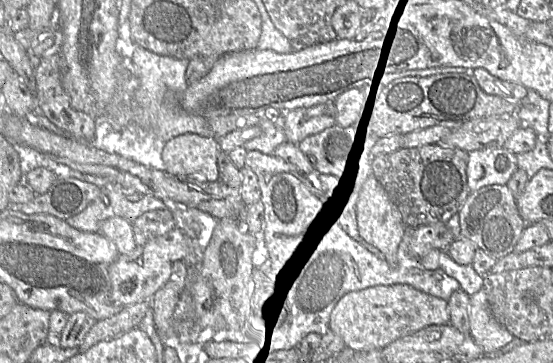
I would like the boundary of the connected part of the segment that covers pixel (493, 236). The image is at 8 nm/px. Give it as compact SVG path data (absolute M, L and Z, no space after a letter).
M489 185L470 192L459 217L459 236L472 241L487 255L498 259L513 251L521 233L527 226L521 218L516 199L506 185Z

